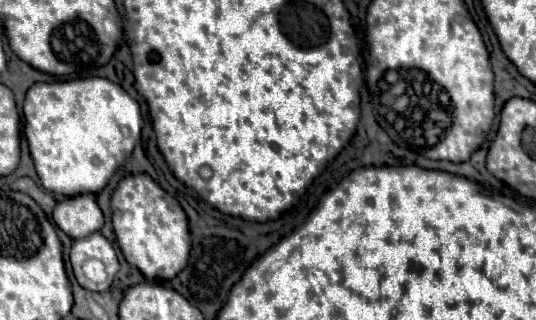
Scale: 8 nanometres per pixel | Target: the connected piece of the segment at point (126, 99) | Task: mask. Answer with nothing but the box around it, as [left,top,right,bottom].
[24,76,142,196]

